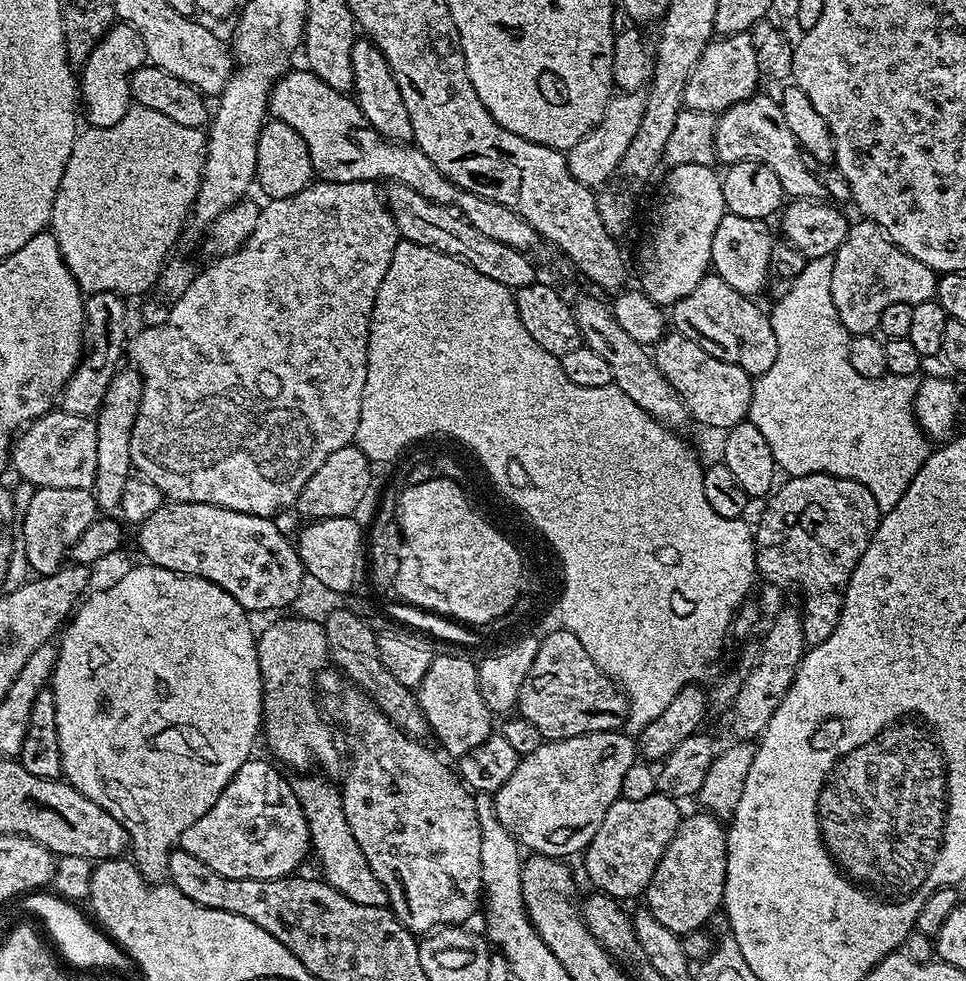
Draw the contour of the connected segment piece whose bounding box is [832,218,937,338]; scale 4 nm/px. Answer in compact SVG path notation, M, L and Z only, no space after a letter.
M867 218L861 221L861 224L853 223L849 227L846 242L842 242L832 262L832 297L836 312L844 329L857 338L879 329L886 306L892 306L894 302L913 305L918 300L933 299L937 285L933 273L922 270L914 257L901 252L899 246L888 239L882 226Z

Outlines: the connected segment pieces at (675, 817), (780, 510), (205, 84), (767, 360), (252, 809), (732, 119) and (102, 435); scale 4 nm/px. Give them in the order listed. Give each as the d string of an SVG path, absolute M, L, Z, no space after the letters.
M651 794L648 797L630 800L621 798L614 801L602 826L592 836L583 853L584 868L588 876L600 887L599 891L609 898L636 896L647 889L650 878L670 842L680 828L682 811L671 795Z
M822 472L794 476L784 481L784 485L781 483L767 497L768 505L765 506L760 521L755 521L754 524L756 571L763 579L765 576L774 587L793 588L800 595L805 641L809 645L821 644L826 642L826 638L830 638L830 634L834 634L838 626L848 583L862 554L866 554L866 546L870 546L872 535L878 530L882 513L874 494L870 494L870 490L866 490L866 486L862 486L857 480L847 480Z
M192 16L181 18L180 26L168 30L165 36L145 37L144 45L148 51L147 59L153 65L192 84L200 94L223 92L234 71L234 56L229 45L227 48L206 25L199 24Z
M709 274L694 286L694 290L690 290L690 294L686 294L686 298L676 303L671 309L670 320L676 323L673 325L679 331L685 334L693 332L709 345L717 344L712 346L719 349L724 359L742 366L742 370L755 378L770 370L778 358L778 338L774 336L771 315L765 309L763 312L756 303L753 297L734 290L721 276Z
M248 759L234 774L214 806L180 836L179 847L202 858L206 866L226 878L283 880L291 877L295 873L292 871L310 856L309 830L303 822L276 824L272 817L276 812L272 783L276 780L277 765L271 759L256 759Z
M757 94L719 113L716 121L716 146L719 159L725 165L736 164L740 160L755 160L759 155L758 158L770 166L774 174L778 174L778 182L782 182L785 197L816 198L821 195L820 180L804 165L806 153L787 126L779 99L771 100L768 96Z
M134 366L119 367L113 374L105 392L104 401L96 416L97 476L92 487L96 494L97 507L115 511L124 497L125 488L131 479L133 462L130 458L129 438L133 430L134 418L140 415L144 398L144 379Z

